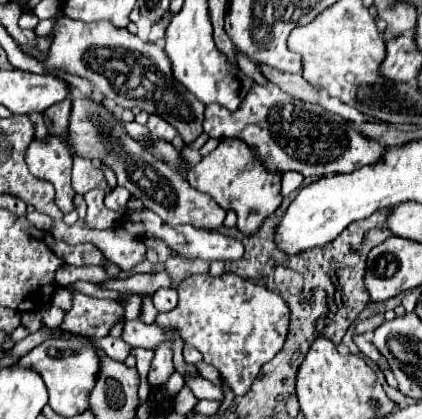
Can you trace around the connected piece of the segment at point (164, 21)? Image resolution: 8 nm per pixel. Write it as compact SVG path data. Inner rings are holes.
M163 17L157 24L154 24L148 37L149 41L155 42L162 39L165 36L165 30L169 22L169 18Z

